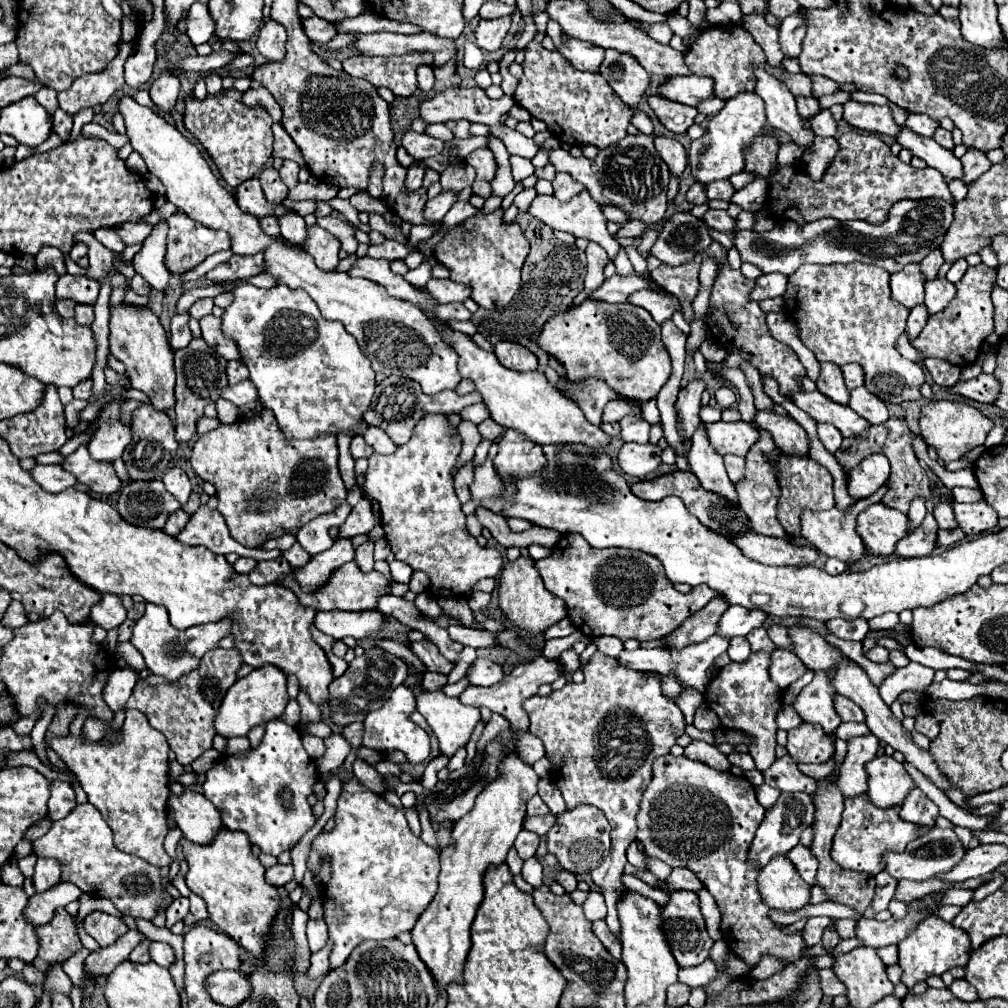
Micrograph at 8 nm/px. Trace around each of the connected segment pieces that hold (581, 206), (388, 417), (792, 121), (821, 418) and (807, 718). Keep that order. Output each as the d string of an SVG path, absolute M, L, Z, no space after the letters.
M582 190L578 196L574 196L570 202L560 202L556 200L554 196L536 196L532 206L530 206L530 214L542 222L546 222L548 226L552 226L554 230L562 230L562 232L570 232L574 234L576 238L586 238L586 240L592 240L592 242L598 242L606 252L608 252L608 258L614 260L618 250L620 250L620 244L610 236L610 232L606 230L606 216L602 212L602 206L592 200L592 196L588 196L588 190Z
M388 376L376 386L376 394L372 398L370 408L364 412L364 420L366 420L368 426L382 428L396 446L402 446L412 436L414 426L426 414L452 414L452 412L460 412L464 406L476 404L476 402L480 402L478 392L472 392L468 396L458 396L452 390L444 390L436 396L426 396L420 390L420 384L416 384L414 380L408 380L408 378L402 378L402 376Z
M756 70L756 78L756 94L766 102L766 118L770 126L790 134L790 138L804 152L810 152L816 134L812 132L810 122L806 122L798 114L792 92L780 80L776 80L764 70Z
M818 390L792 394L792 400L798 408L802 408L806 414L810 414L816 422L834 424L842 432L844 438L858 436L870 428L870 424L864 418L856 416L856 412L852 412L852 408L836 404L834 400L830 400L828 396L824 396Z
M820 672L808 686L802 688L792 706L804 722L820 724L828 734L834 732L842 722L834 710L834 694L836 690L832 688L830 678Z

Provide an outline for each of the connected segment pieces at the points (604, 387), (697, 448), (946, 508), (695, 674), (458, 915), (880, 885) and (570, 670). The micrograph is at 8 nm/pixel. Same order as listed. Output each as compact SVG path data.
M590 378L590 380L584 380L584 384L574 384L574 382L568 382L566 390L570 392L572 400L582 408L584 416L588 422L600 426L600 418L602 418L602 410L606 406L606 402L614 399L627 399L623 396L616 396L606 382L602 380L596 380L596 378Z
M702 426L692 436L692 448L688 452L688 464L690 464L690 470L696 474L696 478L700 480L704 490L714 492L718 496L724 496L724 500L728 500L730 504L736 504L736 508L740 508L736 488L726 474L722 456L712 450L708 438L704 436Z
M942 500L934 508L934 518L936 518L938 526L944 528L944 530L952 530L952 528L958 526L956 518L954 518L954 512L952 512L952 506L946 504L946 502L942 502Z
M710 636L706 642L700 642L700 644L690 644L690 646L684 646L682 650L666 650L666 648L656 648L656 650L646 650L646 648L638 648L634 652L628 652L624 650L620 656L618 656L618 662L628 666L628 668L634 668L634 670L642 670L642 672L658 672L658 674L668 674L668 676L674 676L682 686L692 686L700 692L706 692L706 686L708 686L708 676L706 676L706 670L714 664L714 658L722 652L728 650L728 640L722 638L722 636Z
M516 754L508 756L500 768L500 778L488 784L476 798L472 812L454 824L452 838L456 844L440 852L442 870L438 894L412 930L412 942L418 956L430 968L440 988L462 980L464 958L470 950L470 924L484 898L482 876L490 864L500 864L506 860L510 846L522 830L526 802L538 792L538 782L540 778L532 766L524 764Z
M880 872L880 874L876 876L876 896L874 896L870 908L864 912L864 918L872 920L872 918L876 918L878 912L888 910L888 904L890 904L890 900L894 898L896 886L898 886L898 882L896 882L890 874Z
M566 650L560 654L558 658L564 666L564 674L566 674L566 682L572 682L572 674L580 668L580 662L578 662L578 654L574 650Z

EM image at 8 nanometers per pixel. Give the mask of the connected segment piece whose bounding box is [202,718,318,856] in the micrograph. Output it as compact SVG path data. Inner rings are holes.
M274 718L266 724L264 738L256 750L224 756L206 772L202 788L204 796L220 810L226 828L246 832L250 842L260 846L264 854L278 856L280 852L290 850L296 840L316 824L312 806L306 800L318 782L316 770L316 762L306 754L300 742L300 732L282 718ZM282 786L290 786L294 794L288 810L276 800L276 792Z

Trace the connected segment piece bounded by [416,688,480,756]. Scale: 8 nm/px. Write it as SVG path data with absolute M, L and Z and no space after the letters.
M418 688L416 710L432 726L440 742L440 754L446 756L452 756L460 746L470 740L474 726L480 720L478 708L460 704L460 698L446 696L442 690L420 692Z

